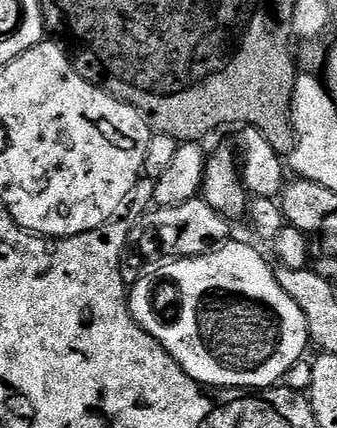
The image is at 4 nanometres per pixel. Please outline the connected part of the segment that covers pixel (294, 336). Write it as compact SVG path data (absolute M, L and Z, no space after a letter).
M231 241L225 247L195 259L163 262L161 266L157 268L159 277L167 279L182 294L178 320L162 327L161 317L154 312L154 290L158 287L154 273L143 273L140 281L129 288L130 313L138 326L151 335L195 383L206 389L265 389L281 384L288 369L292 369L292 365L296 365L305 356L302 354L308 348L306 314L292 296L284 293L278 283L275 268L270 268L262 260L256 248Z

